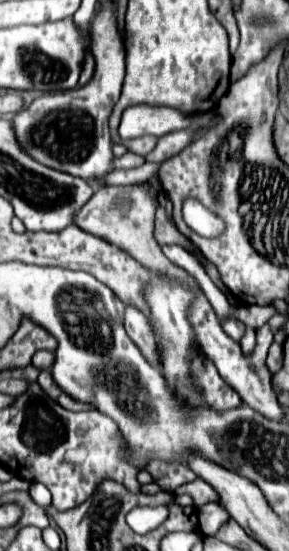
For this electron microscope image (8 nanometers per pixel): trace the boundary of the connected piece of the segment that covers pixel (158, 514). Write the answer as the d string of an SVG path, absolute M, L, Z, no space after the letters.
M142 506L142 508L134 508L128 516L126 516L126 522L128 526L138 532L138 534L146 534L150 530L154 530L162 524L168 517L169 511L166 506L158 506L158 508L152 508L152 506Z

